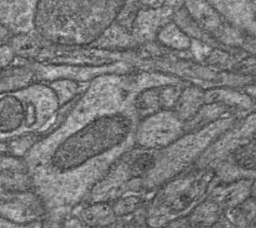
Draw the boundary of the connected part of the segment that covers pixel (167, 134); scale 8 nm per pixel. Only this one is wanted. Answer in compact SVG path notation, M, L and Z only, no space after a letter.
M161 108L156 113L142 118L136 131L136 144L140 147L165 147L183 134L184 121L174 109Z

